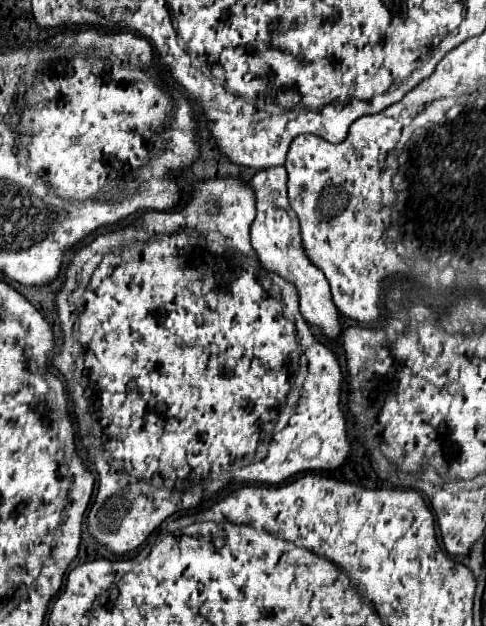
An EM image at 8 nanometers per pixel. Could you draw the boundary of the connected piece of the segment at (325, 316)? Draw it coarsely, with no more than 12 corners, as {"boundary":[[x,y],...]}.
{"boundary":[[285,167],[253,187],[251,243],[293,283],[301,315],[327,339],[341,331],[323,271],[305,255]]}

